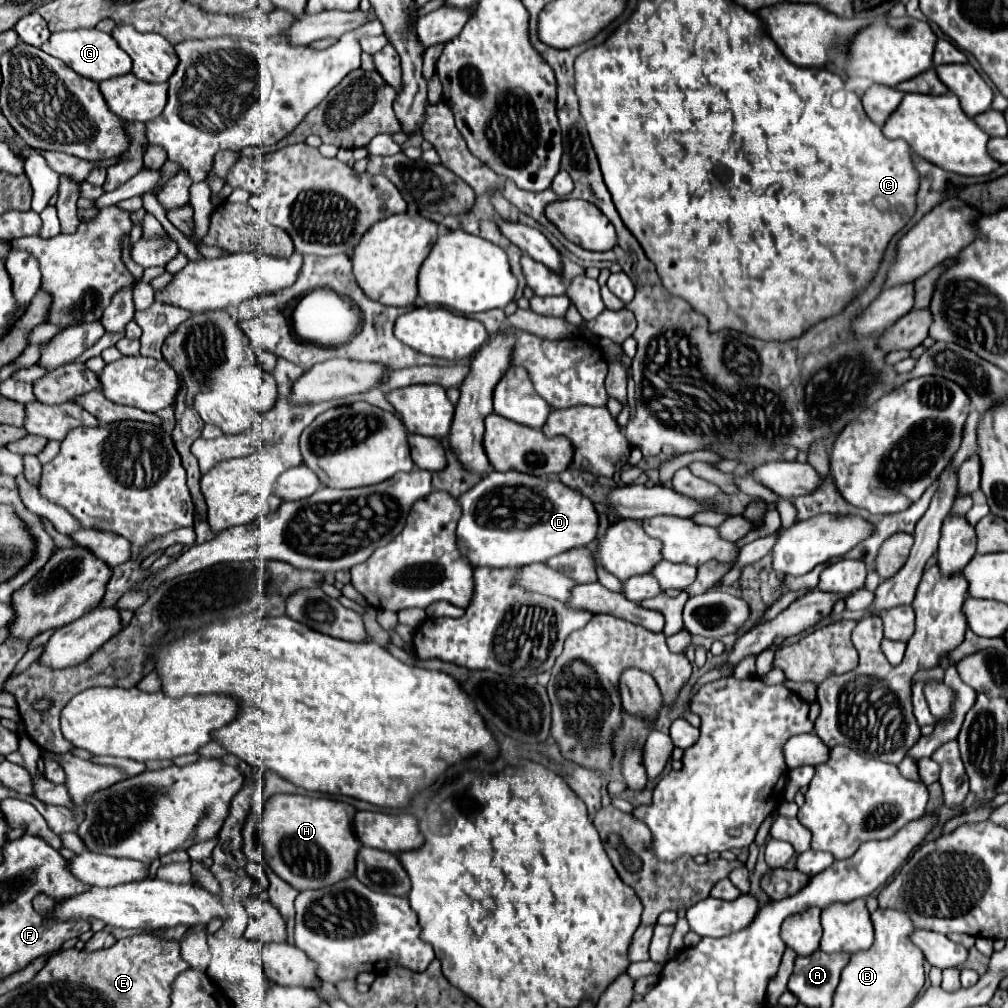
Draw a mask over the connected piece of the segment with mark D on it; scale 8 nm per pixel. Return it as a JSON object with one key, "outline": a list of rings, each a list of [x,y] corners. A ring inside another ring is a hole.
{"outline":[[[518,471],[488,473],[476,487],[458,497],[462,505],[462,517],[458,521],[458,547],[474,567],[520,567],[532,563],[544,563],[550,557],[568,549],[586,547],[596,539],[598,513],[592,501],[578,491],[566,487],[560,481],[546,477],[534,477]]]}

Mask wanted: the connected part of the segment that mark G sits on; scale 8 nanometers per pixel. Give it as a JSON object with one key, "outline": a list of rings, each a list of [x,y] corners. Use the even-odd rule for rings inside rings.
{"outline":[[[76,29],[76,31],[52,33],[50,39],[46,41],[46,45],[42,47],[42,51],[46,51],[52,57],[62,59],[78,75],[88,77],[88,79],[98,81],[98,83],[104,81],[104,79],[112,79],[116,75],[126,75],[132,67],[130,57],[118,47],[114,37],[104,33],[104,31],[98,31],[98,29]]]}

